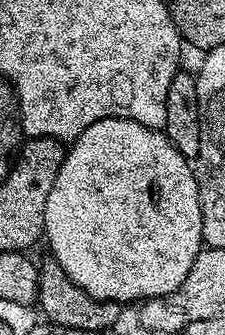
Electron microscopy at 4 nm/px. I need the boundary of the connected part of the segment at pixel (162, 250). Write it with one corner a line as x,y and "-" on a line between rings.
110,117
101,119
89,127
75,141
70,142
61,167
57,171
57,179
53,183
53,191
49,191
49,203
45,203
45,241
51,244
50,256
89,295
98,301
135,301
142,303
149,297
169,295
185,283
185,275
189,275
189,267
193,267
193,259
197,259
200,249
204,248
201,235
201,203
199,202
199,180
195,178
192,162
179,154
177,147
167,138
166,132
150,129
136,121

